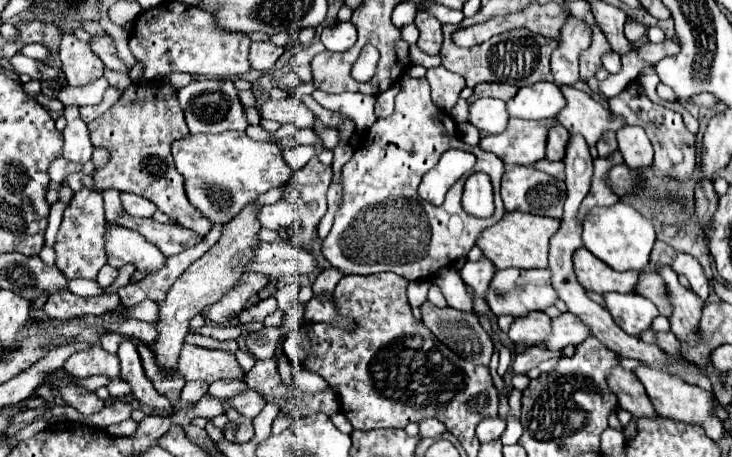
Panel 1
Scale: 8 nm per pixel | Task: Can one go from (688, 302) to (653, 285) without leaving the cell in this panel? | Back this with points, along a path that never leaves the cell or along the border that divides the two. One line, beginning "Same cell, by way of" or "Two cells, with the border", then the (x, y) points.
Two cells, with the border (655, 272), (663, 279), (663, 282), (667, 287), (667, 298), (672, 310), (672, 314), (670, 317)

